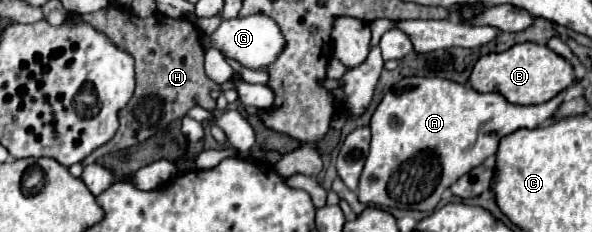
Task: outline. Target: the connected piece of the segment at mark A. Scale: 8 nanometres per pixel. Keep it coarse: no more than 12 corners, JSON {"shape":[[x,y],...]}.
{"shape":[[403,78],[371,116],[363,204],[431,212],[517,106],[470,83]]}

